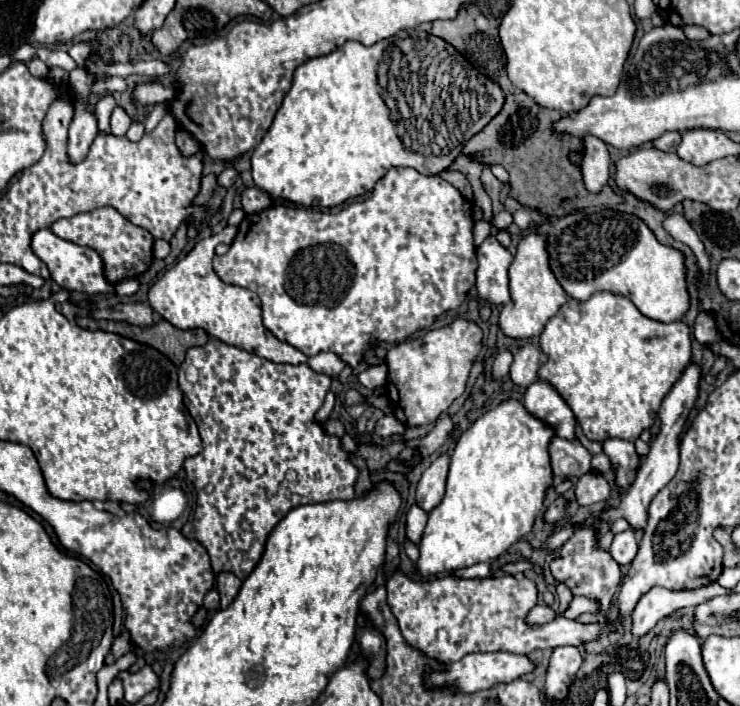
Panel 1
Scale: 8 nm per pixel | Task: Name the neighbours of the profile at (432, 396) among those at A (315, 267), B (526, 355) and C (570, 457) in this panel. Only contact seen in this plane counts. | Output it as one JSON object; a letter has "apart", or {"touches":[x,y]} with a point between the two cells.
{"A":{"touches":[406,339]},"B":"apart","C":"apart"}

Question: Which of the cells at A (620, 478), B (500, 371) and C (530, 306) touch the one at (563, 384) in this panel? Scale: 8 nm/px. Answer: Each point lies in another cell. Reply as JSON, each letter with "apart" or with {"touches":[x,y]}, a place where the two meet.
{"A":{"touches":[619,438]},"B":"apart","C":{"touches":[552,317]}}

